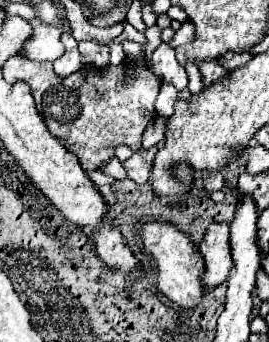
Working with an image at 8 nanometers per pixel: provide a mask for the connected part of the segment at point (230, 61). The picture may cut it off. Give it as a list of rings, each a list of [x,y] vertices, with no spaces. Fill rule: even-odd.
[[[227,51],[227,53],[221,55],[217,61],[219,61],[225,69],[235,69],[235,67],[247,63],[251,57],[253,57],[251,53],[239,53],[239,55],[237,55],[237,53],[233,53],[233,51]]]

